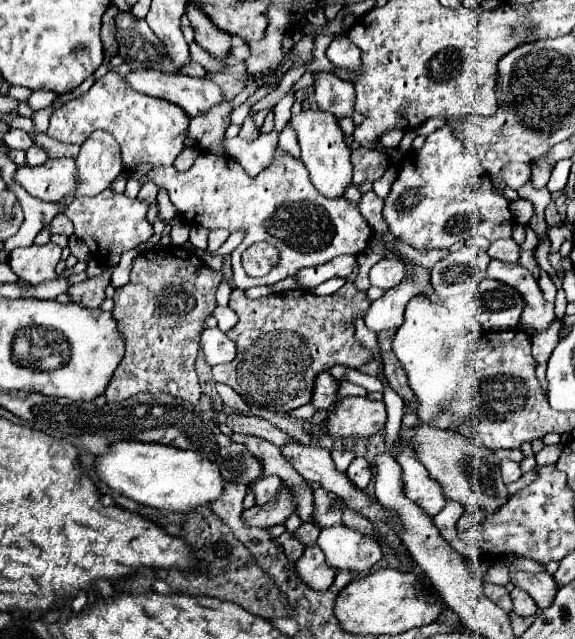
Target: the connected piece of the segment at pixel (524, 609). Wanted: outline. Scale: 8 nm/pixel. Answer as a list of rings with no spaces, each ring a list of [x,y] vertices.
[[[521,588],[511,590],[511,598],[513,598],[513,604],[515,604],[515,608],[513,608],[515,614],[519,614],[519,616],[531,616],[531,614],[539,612],[535,600],[525,590],[521,590]]]

